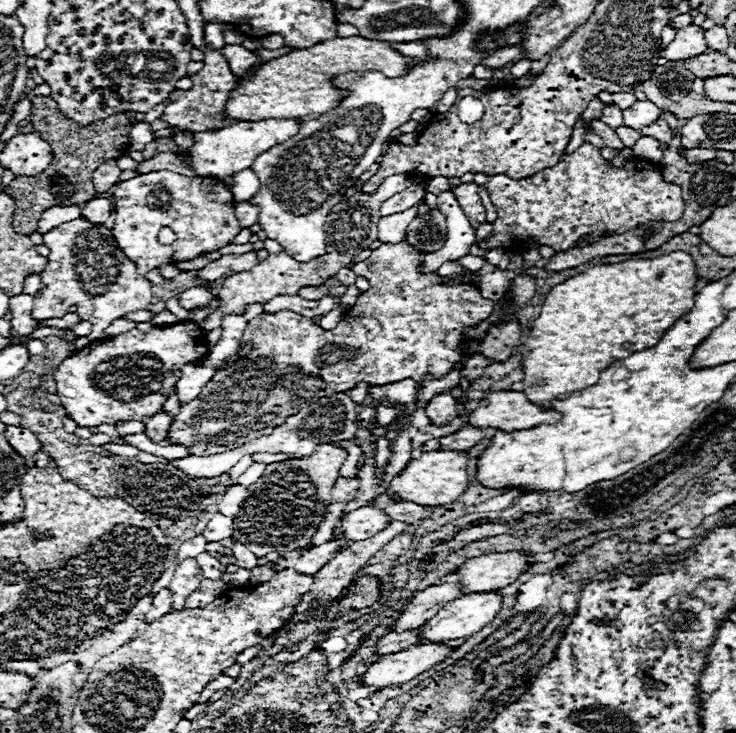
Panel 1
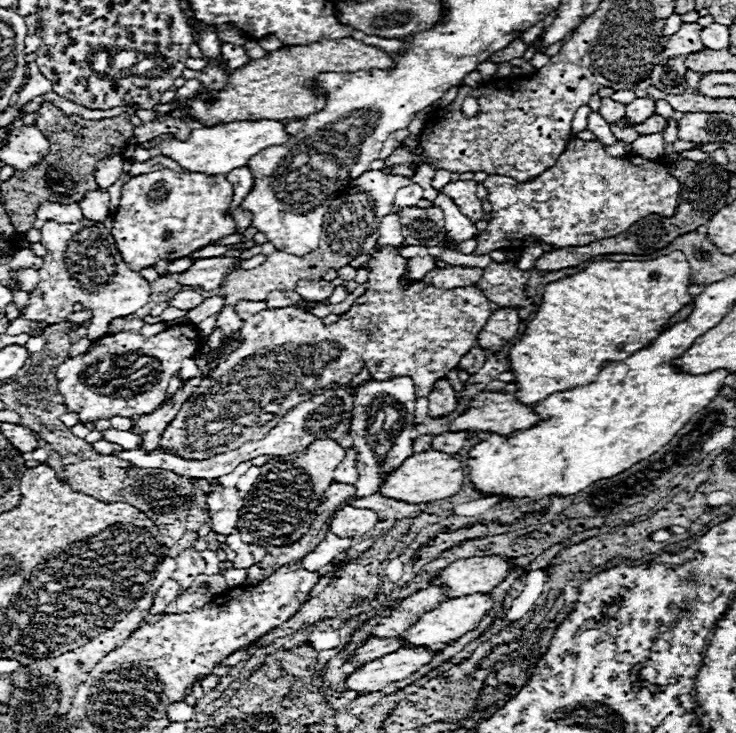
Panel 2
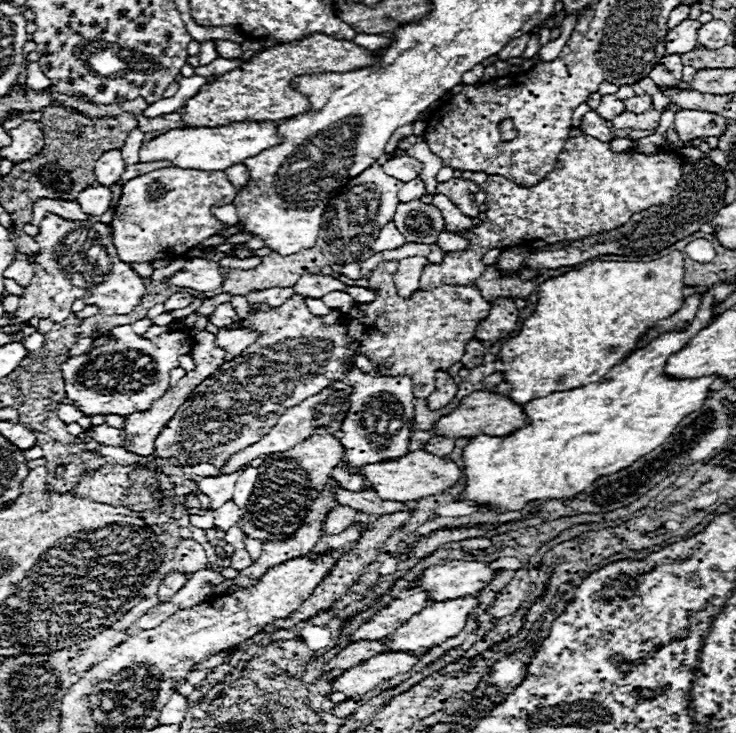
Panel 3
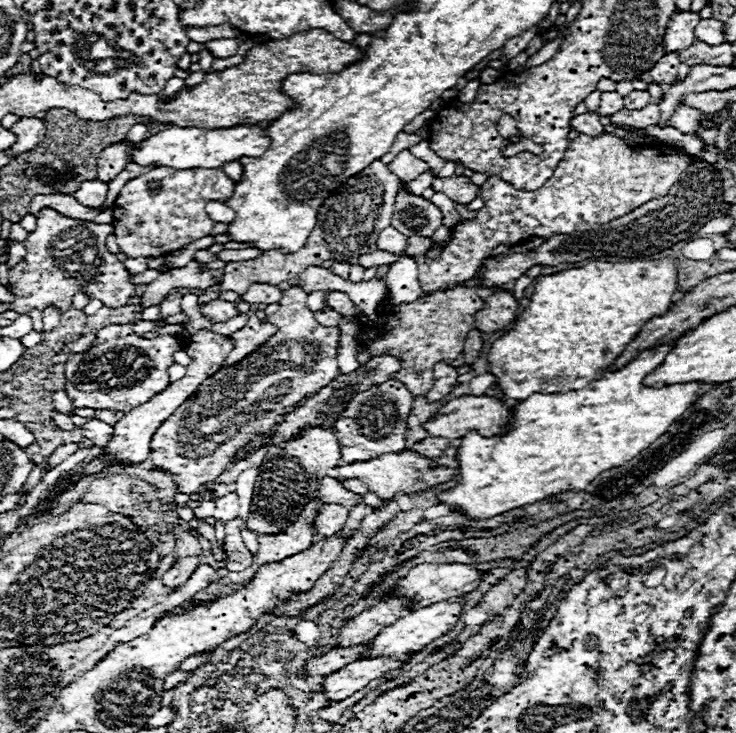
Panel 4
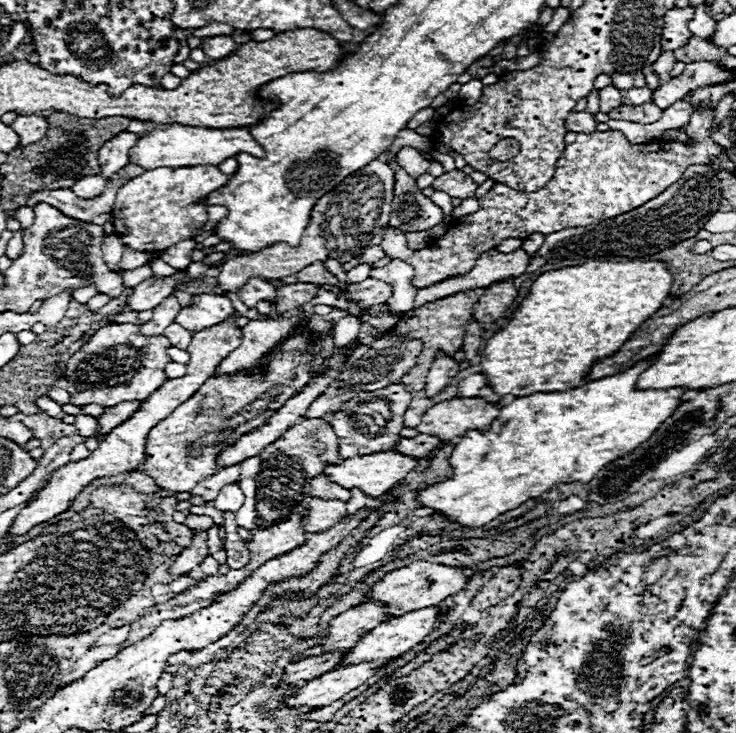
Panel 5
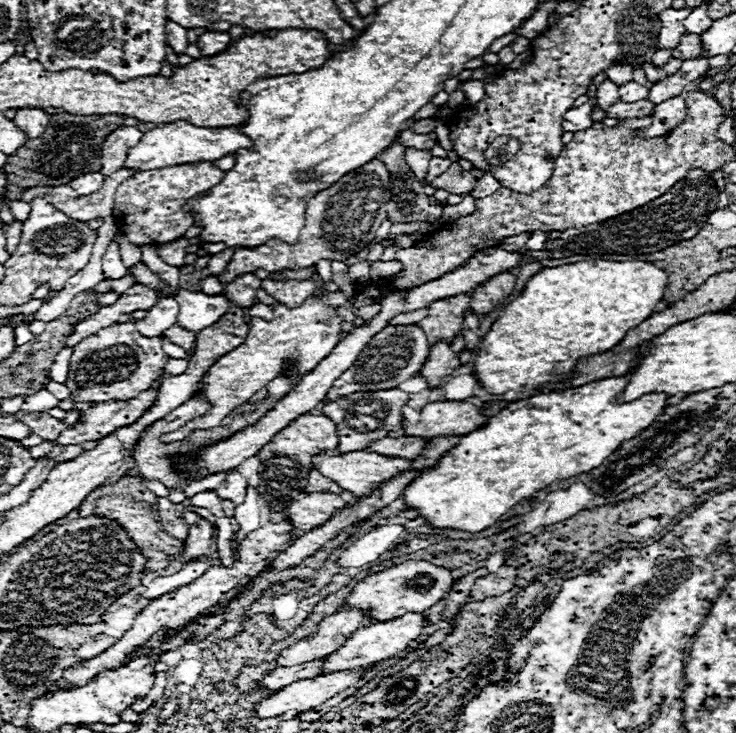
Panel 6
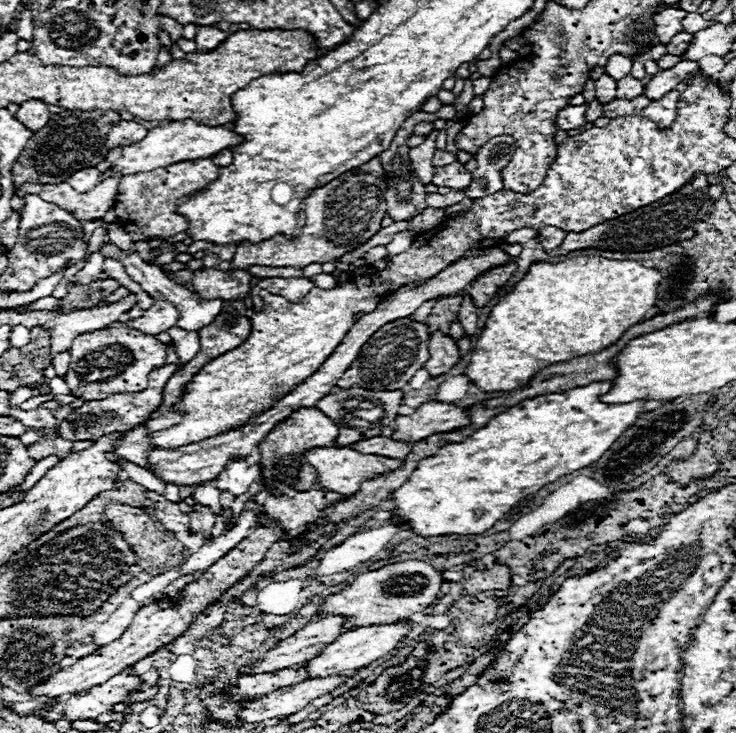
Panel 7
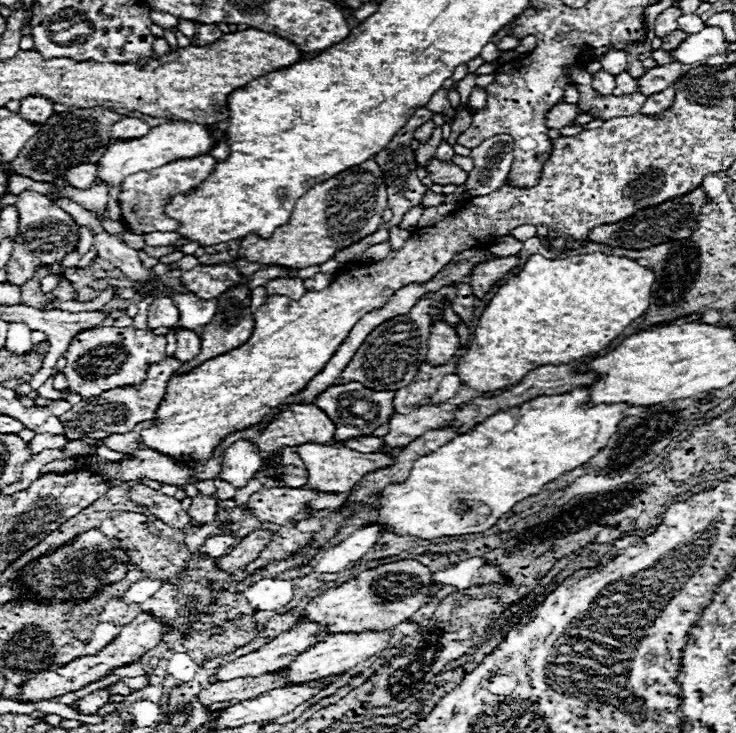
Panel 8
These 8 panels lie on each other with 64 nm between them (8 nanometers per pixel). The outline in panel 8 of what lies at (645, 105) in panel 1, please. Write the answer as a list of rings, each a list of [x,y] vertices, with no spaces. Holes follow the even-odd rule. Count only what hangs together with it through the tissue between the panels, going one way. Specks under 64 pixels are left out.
[[[624,70],[620,74],[616,74],[616,88],[614,88],[614,96],[622,96],[622,94],[632,94],[638,90],[636,80]]]

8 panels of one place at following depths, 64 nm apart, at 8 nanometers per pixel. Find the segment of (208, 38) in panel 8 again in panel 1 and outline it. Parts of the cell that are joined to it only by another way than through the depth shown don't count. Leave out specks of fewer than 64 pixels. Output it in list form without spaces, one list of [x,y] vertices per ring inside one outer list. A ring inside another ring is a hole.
[[[226,44],[222,48],[224,58],[228,60],[232,72],[236,72],[236,76],[244,76],[252,66],[258,66],[262,60],[258,56],[254,56],[250,50],[246,50],[244,46],[236,46],[236,44]]]

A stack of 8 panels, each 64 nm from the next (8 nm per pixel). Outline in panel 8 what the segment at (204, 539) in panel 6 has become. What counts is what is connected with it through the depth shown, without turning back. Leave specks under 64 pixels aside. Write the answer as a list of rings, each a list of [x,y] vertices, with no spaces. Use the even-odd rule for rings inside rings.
[[[196,494],[192,498],[192,506],[190,506],[188,514],[196,524],[208,524],[216,518],[216,508],[218,508],[218,498],[216,496]]]

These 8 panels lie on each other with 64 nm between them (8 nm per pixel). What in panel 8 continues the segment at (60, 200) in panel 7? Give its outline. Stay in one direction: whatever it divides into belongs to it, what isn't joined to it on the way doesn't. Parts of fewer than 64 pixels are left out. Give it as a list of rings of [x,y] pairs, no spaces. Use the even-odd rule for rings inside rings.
[[[12,174],[10,180],[8,180],[8,190],[14,195],[18,195],[20,192],[24,192],[24,190],[34,190],[34,192],[40,192],[40,194],[48,196],[50,186],[40,184],[40,182],[36,182],[36,180],[32,180],[32,178],[24,178],[24,176],[14,176],[14,174]],[[98,184],[90,190],[76,190],[76,188],[66,188],[64,190],[68,198],[74,198],[76,202],[80,202],[80,206],[86,206],[90,212],[100,214],[106,208],[108,202],[108,188],[106,184]]]

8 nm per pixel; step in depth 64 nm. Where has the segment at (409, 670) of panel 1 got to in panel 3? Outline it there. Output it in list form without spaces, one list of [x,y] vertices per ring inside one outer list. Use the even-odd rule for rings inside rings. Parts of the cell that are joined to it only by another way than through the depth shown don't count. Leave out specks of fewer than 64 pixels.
[[[386,652],[380,656],[372,656],[372,660],[364,660],[336,676],[332,688],[334,692],[342,692],[346,694],[346,698],[352,698],[356,694],[372,690],[378,682],[386,678],[392,678],[400,672],[408,672],[416,662],[418,656],[410,652]]]

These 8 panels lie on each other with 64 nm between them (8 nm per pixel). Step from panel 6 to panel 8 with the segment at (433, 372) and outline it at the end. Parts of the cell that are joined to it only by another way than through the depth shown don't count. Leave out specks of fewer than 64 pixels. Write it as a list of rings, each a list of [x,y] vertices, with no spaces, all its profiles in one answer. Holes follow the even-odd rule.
[[[432,320],[430,322],[430,340],[428,340],[428,362],[438,366],[448,362],[456,350],[460,348],[458,334],[454,328],[448,326],[446,320]]]

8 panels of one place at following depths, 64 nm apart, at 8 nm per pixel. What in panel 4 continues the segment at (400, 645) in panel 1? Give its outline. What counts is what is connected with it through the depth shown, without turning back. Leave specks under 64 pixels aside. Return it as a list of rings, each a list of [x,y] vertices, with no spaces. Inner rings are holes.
[[[358,644],[358,646],[350,646],[350,648],[332,648],[330,652],[318,656],[318,658],[306,660],[302,670],[308,676],[326,676],[326,674],[332,674],[332,672],[344,668],[346,664],[354,662],[356,658],[360,658],[360,654],[364,650],[366,650],[366,644]]]

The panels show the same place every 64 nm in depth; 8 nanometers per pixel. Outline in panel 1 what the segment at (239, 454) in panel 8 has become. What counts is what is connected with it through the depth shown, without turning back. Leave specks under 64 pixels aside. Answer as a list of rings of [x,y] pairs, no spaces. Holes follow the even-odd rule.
[[[214,514],[214,518],[210,518],[210,522],[204,528],[204,536],[208,542],[220,542],[222,538],[230,538],[232,532],[234,532],[234,518],[222,514]]]

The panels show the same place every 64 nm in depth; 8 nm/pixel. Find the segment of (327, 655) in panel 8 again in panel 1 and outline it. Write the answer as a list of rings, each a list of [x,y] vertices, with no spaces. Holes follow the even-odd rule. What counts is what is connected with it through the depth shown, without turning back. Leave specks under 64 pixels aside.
[[[496,592],[466,594],[440,608],[440,612],[426,620],[418,632],[424,642],[448,642],[466,638],[492,622],[500,608],[500,594]]]

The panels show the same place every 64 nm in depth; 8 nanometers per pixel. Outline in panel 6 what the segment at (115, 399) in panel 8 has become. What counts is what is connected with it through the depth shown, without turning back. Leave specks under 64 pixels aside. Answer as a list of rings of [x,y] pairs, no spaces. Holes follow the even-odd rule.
[[[162,378],[132,400],[110,400],[108,404],[94,404],[88,410],[80,412],[76,424],[68,426],[56,438],[56,444],[82,444],[88,440],[100,440],[114,432],[116,428],[134,424],[156,400]]]

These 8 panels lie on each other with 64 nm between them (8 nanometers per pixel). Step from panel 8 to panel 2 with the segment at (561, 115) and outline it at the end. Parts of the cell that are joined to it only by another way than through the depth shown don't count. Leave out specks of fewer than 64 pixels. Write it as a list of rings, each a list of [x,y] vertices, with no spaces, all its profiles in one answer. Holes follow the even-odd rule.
[[[590,112],[590,116],[588,116],[588,128],[586,130],[590,130],[606,146],[616,142],[616,138],[614,138],[614,134],[610,130],[610,124],[598,112]]]

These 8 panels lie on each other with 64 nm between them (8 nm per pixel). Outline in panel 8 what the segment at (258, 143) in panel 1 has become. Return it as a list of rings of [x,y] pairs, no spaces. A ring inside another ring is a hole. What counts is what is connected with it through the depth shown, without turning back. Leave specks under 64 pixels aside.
[[[170,122],[154,126],[146,136],[132,138],[132,140],[112,140],[108,144],[108,152],[98,160],[98,182],[108,184],[108,214],[118,220],[120,208],[118,208],[118,196],[120,196],[120,184],[126,176],[136,174],[140,170],[154,170],[168,162],[180,160],[180,158],[194,158],[198,154],[210,152],[210,148],[216,144],[216,136],[220,138],[224,132],[218,130],[218,134],[212,134],[206,126],[200,126],[196,122]]]

